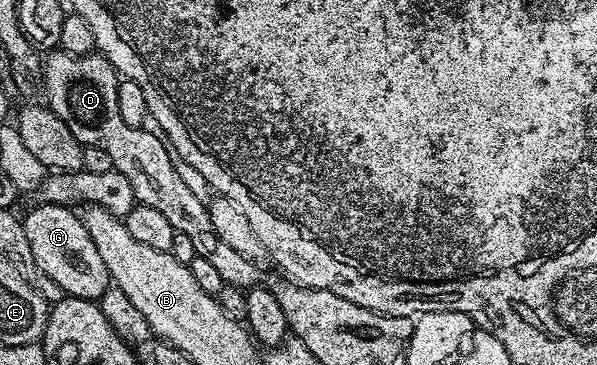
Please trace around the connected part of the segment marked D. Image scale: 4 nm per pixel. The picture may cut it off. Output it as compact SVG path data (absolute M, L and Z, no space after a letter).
M54 49L47 55L45 63L44 60L42 63L47 106L66 122L81 146L96 147L110 154L113 170L122 173L122 177L129 181L137 203L156 209L165 215L176 233L187 235L196 255L205 258L221 274L227 286L245 289L259 286L263 282L263 268L218 237L205 200L187 188L170 161L169 146L165 140L157 132L148 131L149 128L128 126L122 120L117 91L120 77L114 66L98 53L76 56Z

